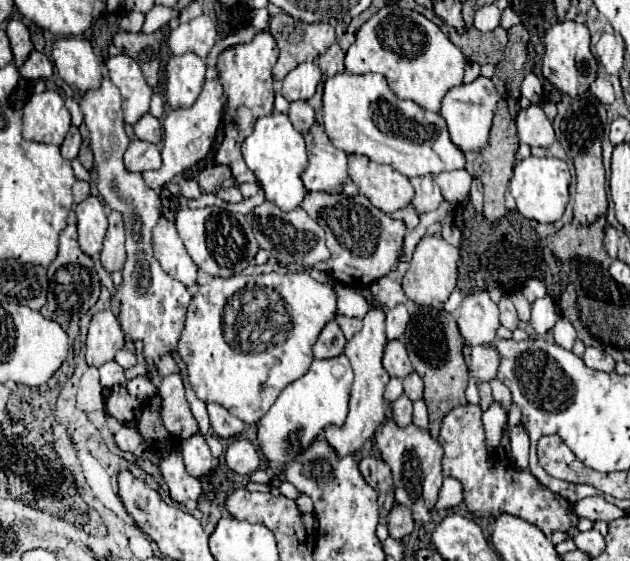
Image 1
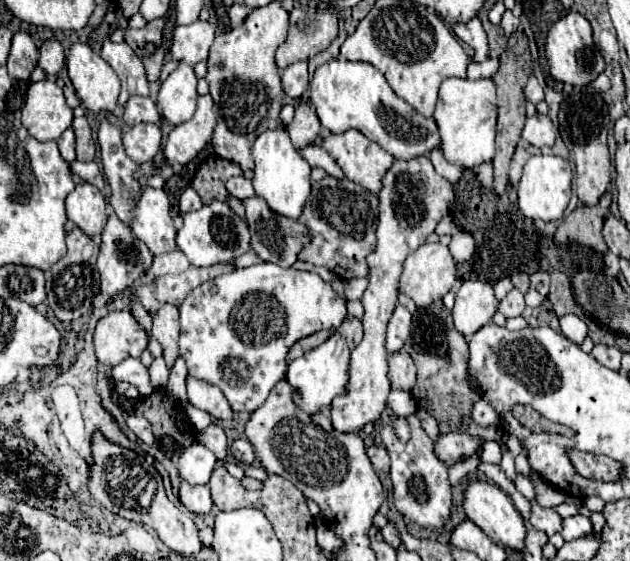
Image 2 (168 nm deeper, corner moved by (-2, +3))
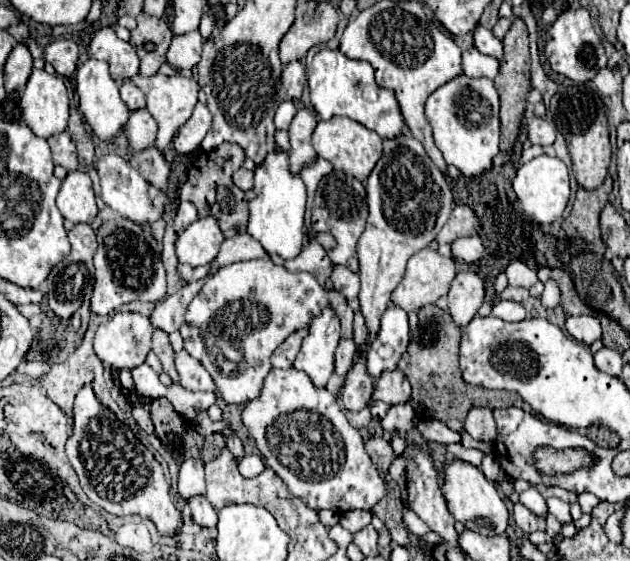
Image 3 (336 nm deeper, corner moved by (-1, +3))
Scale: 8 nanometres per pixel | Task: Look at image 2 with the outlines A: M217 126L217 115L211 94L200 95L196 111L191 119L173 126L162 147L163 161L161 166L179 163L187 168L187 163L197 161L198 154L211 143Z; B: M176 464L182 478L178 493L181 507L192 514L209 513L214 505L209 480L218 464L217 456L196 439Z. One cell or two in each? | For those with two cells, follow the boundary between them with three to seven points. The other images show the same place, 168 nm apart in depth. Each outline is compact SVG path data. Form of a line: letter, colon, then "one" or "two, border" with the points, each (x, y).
A: one
B: two, border (182, 480), (187, 480), (192, 484), (208, 484)

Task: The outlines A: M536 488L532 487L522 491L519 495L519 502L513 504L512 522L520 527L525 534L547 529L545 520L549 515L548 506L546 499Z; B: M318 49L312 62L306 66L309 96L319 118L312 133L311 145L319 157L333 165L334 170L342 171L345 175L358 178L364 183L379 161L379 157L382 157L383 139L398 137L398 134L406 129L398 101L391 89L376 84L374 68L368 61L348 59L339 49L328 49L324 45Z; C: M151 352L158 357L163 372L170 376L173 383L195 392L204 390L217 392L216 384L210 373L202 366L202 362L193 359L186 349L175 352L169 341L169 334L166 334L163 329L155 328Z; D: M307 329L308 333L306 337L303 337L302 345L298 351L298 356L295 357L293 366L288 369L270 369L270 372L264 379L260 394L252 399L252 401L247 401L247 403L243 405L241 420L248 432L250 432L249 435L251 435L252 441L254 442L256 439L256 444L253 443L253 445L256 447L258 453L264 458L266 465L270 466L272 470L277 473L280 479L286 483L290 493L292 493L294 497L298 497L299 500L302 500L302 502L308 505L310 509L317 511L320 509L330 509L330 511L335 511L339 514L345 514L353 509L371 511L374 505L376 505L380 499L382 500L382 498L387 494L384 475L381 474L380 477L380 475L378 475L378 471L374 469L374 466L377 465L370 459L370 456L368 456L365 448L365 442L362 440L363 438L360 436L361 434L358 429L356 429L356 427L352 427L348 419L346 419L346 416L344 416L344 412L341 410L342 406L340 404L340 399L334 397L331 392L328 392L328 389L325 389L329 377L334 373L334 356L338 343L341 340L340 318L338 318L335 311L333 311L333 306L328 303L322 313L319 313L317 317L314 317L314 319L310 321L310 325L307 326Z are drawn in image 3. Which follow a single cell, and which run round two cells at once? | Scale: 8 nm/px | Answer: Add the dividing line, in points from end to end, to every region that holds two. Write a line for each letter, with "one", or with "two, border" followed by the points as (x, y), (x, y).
A: two, border (519, 502), (532, 512), (544, 520)
B: two, border (319, 120), (330, 118), (333, 115), (348, 116), (373, 130), (382, 140)
C: two, border (175, 352), (173, 360), (179, 383)
D: two, border (292, 366), (300, 368), (315, 384), (324, 387)

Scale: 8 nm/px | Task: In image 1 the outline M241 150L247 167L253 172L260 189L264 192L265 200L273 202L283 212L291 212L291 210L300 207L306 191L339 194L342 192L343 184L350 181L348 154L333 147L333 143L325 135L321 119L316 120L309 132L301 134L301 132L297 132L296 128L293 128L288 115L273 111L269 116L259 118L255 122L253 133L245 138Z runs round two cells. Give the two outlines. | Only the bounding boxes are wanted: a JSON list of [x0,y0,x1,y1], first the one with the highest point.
[[241,111,309,212],[302,119,350,194]]

